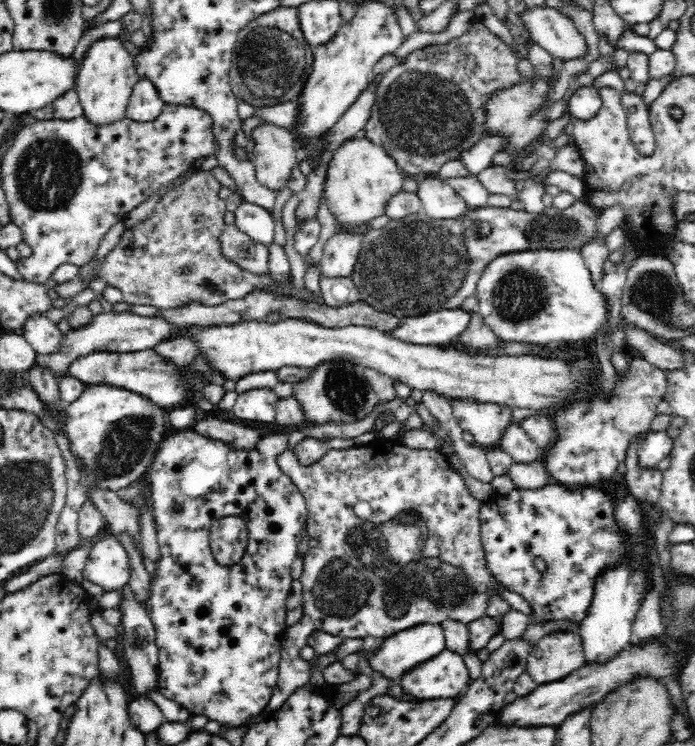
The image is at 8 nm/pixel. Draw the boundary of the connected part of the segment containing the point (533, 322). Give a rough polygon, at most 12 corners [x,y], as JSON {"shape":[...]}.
{"shape":[[578,249],[498,256],[477,311],[504,342],[592,342],[604,294]]}

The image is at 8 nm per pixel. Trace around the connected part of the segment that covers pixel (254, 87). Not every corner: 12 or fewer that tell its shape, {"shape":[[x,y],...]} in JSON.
{"shape":[[297,7],[240,29],[229,70],[255,108],[301,100],[314,55]]}

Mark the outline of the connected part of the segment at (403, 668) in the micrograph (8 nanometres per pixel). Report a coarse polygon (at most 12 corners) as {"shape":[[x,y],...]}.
{"shape":[[421,624],[384,638],[367,654],[380,681],[446,649],[442,625]]}

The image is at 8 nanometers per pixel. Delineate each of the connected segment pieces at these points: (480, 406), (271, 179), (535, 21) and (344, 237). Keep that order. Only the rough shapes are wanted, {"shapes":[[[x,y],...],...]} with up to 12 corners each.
{"shapes":[[[452,400],[462,431],[497,447],[511,425],[513,408]],[[258,125],[249,150],[258,182],[281,191],[296,166],[296,135]],[[559,10],[518,15],[557,63],[588,54],[584,36]],[[339,232],[323,245],[321,275],[350,277],[363,234]]]}

